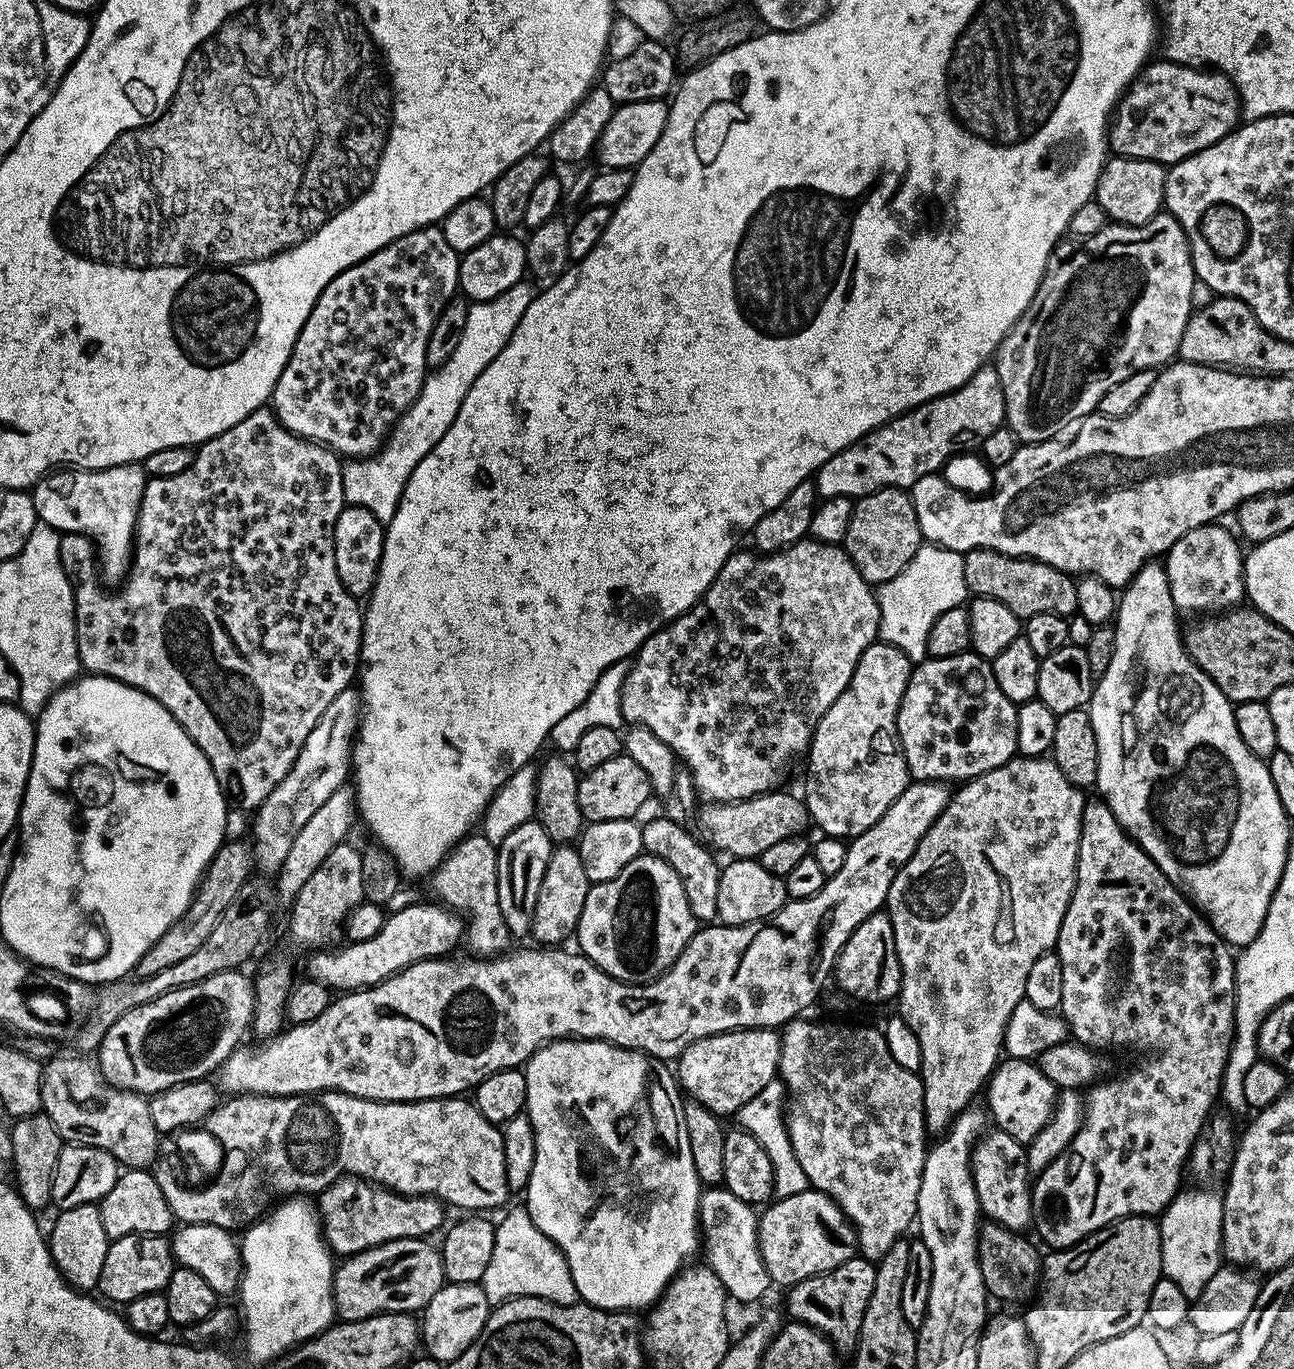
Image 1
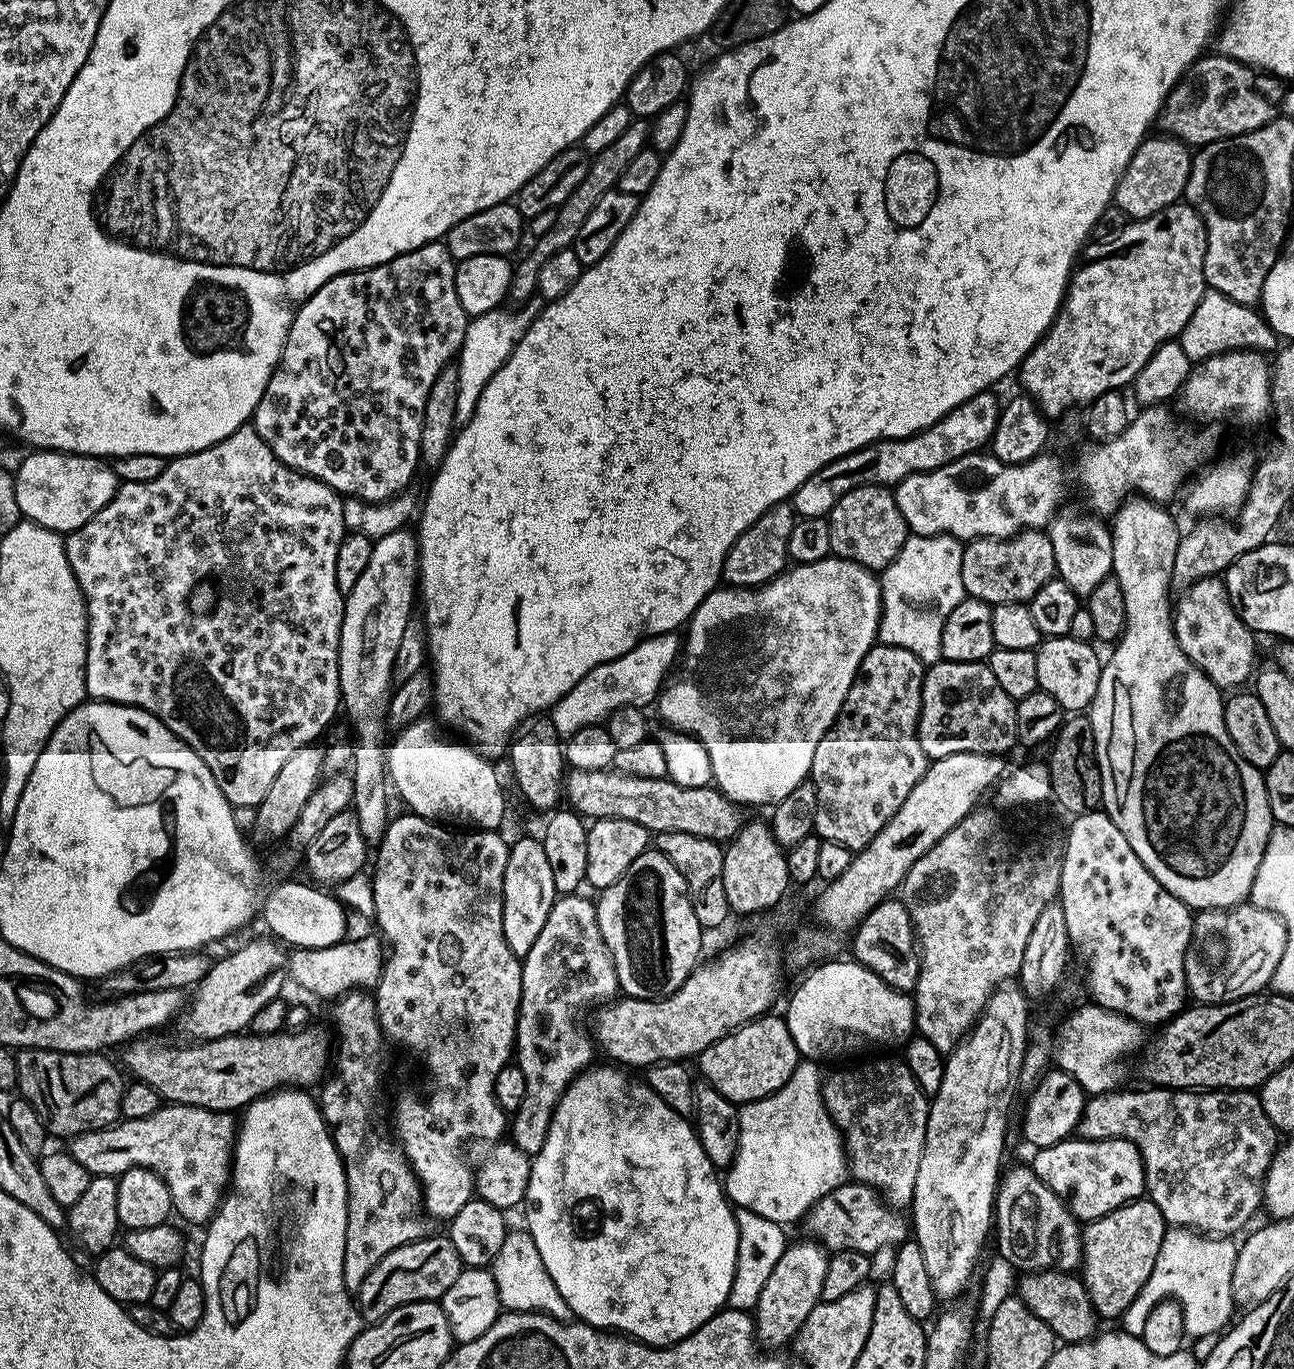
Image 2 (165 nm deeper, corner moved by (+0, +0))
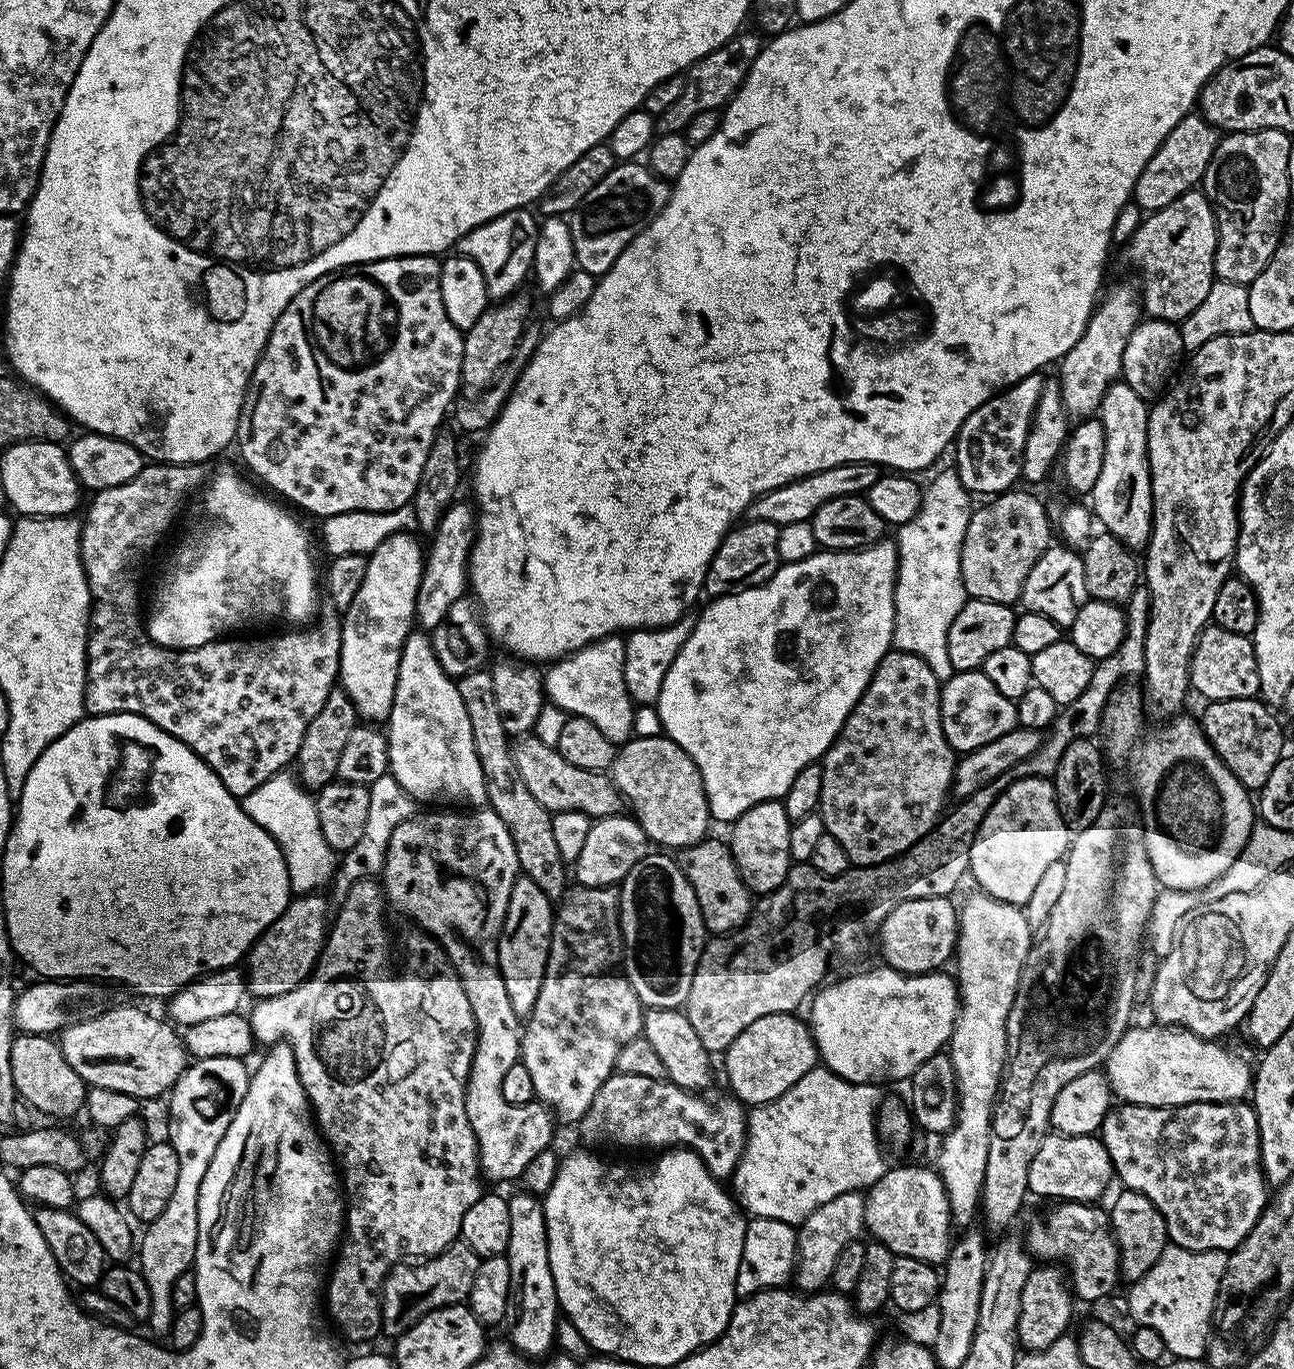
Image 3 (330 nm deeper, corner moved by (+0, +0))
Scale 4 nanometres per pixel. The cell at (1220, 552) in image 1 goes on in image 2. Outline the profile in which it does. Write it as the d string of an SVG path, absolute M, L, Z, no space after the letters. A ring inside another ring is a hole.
M1207 576L1179 593L1174 604L1174 627L1178 646L1221 690L1236 690L1253 679L1257 637L1238 618L1220 576Z

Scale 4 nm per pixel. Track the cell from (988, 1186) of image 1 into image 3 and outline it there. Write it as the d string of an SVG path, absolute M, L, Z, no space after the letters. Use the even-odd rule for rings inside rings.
M1056 1202L1051 1205L1052 1213L1045 1218L1044 1224L1032 1224L1026 1235L1026 1247L1033 1257L1040 1262L1059 1262L1066 1266L1067 1275L1070 1277L1070 1287L1075 1299L1104 1300L1116 1288L1116 1283L1121 1283L1120 1251L1116 1245L1116 1238L1112 1234L1112 1221L1109 1213L1104 1212L1095 1203L1081 1204L1079 1202Z

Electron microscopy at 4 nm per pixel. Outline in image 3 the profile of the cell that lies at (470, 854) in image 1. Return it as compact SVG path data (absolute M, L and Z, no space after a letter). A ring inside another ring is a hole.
M485 806L479 810L420 810L417 814L409 814L406 822L402 822L394 830L394 834L390 834L390 842L386 850L386 858L384 859L384 871L382 873L382 887L384 889L384 898L389 909L392 908L396 912L401 912L404 916L409 916L413 920L417 929L423 930L432 939L438 941L444 953L448 956L448 961L452 963L452 969L458 974L458 978L462 982L462 986L466 990L466 998L470 998L470 1006L474 1010L474 1018L476 1019L476 1049L474 1050L474 1058L470 1066L470 1074L468 1075L468 1085L466 1086L466 1118L470 1118L470 1126L476 1135L478 1142L478 1150L480 1151L480 1170L485 1181L488 1180L516 1180L519 1181L523 1177L526 1166L530 1166L530 1162L534 1162L534 1158L538 1158L538 1154L549 1151L552 1140L552 1124L554 1125L554 1117L543 1104L533 1102L530 1104L511 1104L506 1102L506 1098L502 1098L502 1074L506 1074L506 1070L510 1070L512 1064L520 1060L520 1037L522 1035L522 1020L514 1014L514 1006L510 1006L510 994L506 994L506 982L502 982L502 974L500 973L500 963L498 962L498 950L496 944L500 941L500 927L504 925L506 918L506 910L510 906L510 890L514 886L516 877L521 875L520 863L518 862L518 854L514 850L514 842L510 838L510 830L506 830L506 826L502 822L502 818L498 818L498 814L491 808Z

